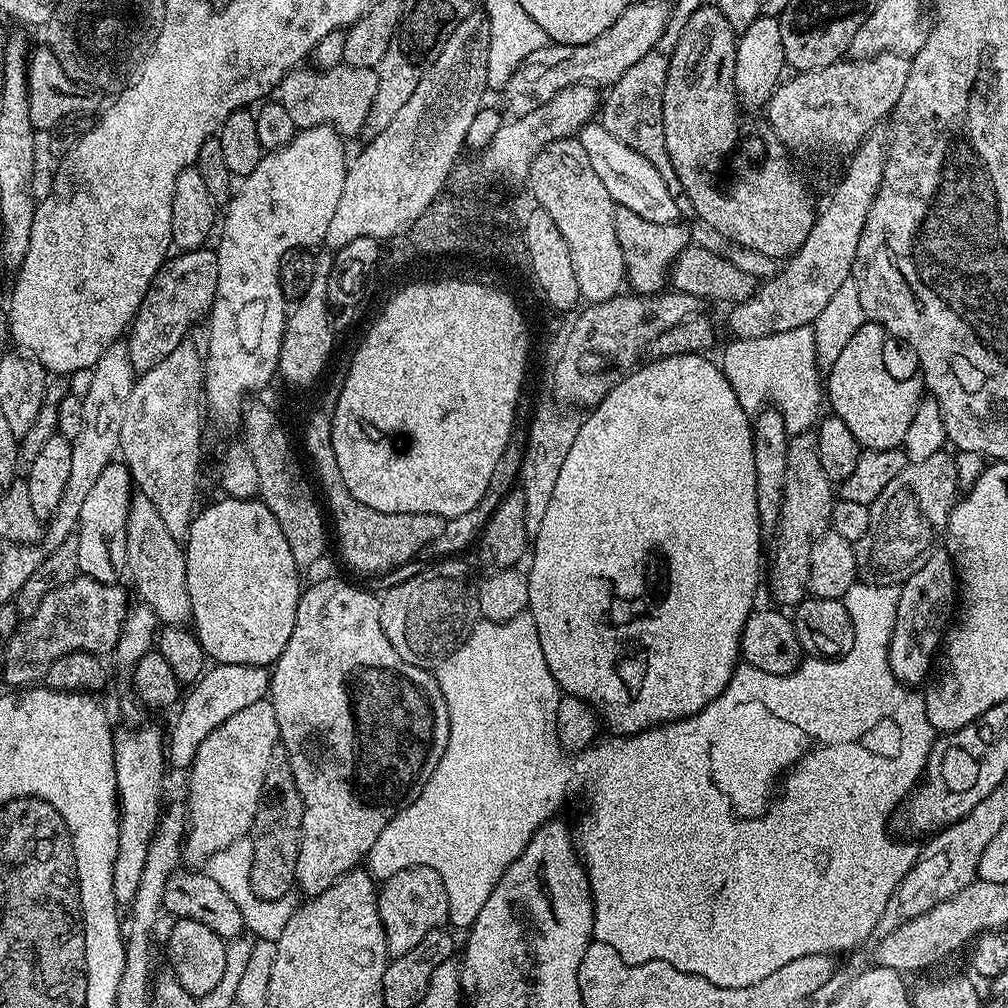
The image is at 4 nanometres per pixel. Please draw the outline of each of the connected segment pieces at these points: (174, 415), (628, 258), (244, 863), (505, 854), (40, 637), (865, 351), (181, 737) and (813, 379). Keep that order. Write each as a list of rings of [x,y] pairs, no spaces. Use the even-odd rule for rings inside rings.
[[[185,338],[177,348],[170,350],[170,354],[166,354],[166,358],[162,358],[162,362],[158,362],[158,366],[141,372],[135,377],[130,390],[130,398],[126,402],[126,414],[122,417],[119,455],[122,457],[123,463],[128,465],[128,472],[132,475],[133,485],[138,489],[139,495],[150,498],[150,502],[154,502],[154,507],[158,509],[158,514],[162,514],[162,522],[166,522],[166,530],[170,530],[172,537],[179,542],[187,537],[188,525],[192,523],[192,517],[198,508],[198,503],[196,504],[196,483],[200,480],[200,408],[202,412],[203,394],[204,358],[201,349],[196,349],[191,344],[191,339]]]
[[[617,207],[614,214],[614,234],[632,236],[632,244],[622,245],[622,254],[627,283],[630,288],[632,284],[631,291],[636,294],[655,294],[665,291],[670,280],[672,264],[691,245],[688,226],[646,222],[646,218],[638,218],[634,210],[622,207]],[[628,248],[632,248],[632,252],[628,252]]]
[[[245,838],[238,842],[230,842],[230,846],[226,846],[226,850],[218,850],[218,854],[214,854],[206,862],[206,871],[210,878],[214,878],[214,882],[218,882],[218,886],[222,886],[222,890],[226,890],[226,894],[230,894],[234,906],[238,906],[238,910],[242,914],[245,929],[249,933],[252,931],[251,935],[257,941],[275,942],[282,934],[282,930],[286,930],[286,922],[290,922],[290,918],[296,913],[298,904],[297,901],[292,901],[291,895],[277,900],[267,900],[254,894],[250,886],[250,866],[253,862],[254,846],[251,839]]]
[[[857,582],[843,599],[854,625],[854,646],[844,656],[805,659],[799,668],[785,676],[766,674],[766,670],[741,663],[734,670],[726,690],[722,690],[722,694],[718,694],[718,698],[714,698],[698,714],[685,720],[673,720],[670,724],[658,724],[632,736],[609,735],[609,740],[601,739],[573,756],[566,754],[558,742],[556,715],[562,693],[550,674],[550,666],[546,666],[546,658],[538,642],[538,626],[534,626],[531,612],[523,612],[501,624],[477,619],[464,641],[434,672],[448,707],[446,750],[422,794],[418,794],[412,803],[405,804],[386,830],[378,834],[378,842],[374,842],[366,857],[367,871],[377,881],[383,882],[403,868],[430,866],[438,870],[446,886],[448,924],[453,929],[467,930],[472,927],[474,918],[478,918],[478,910],[486,906],[486,898],[490,898],[502,874],[520,857],[522,850],[526,850],[534,833],[559,813],[556,811],[563,806],[564,799],[571,792],[584,791],[584,800],[588,805],[580,820],[580,832],[578,828],[578,851],[592,891],[592,934],[595,939],[606,942],[606,946],[614,946],[622,962],[641,964],[661,960],[670,962],[670,966],[678,970],[706,978],[706,982],[719,988],[745,988],[754,986],[754,982],[762,982],[762,978],[770,978],[774,970],[782,970],[786,962],[794,962],[796,958],[806,958],[810,954],[837,954],[843,948],[862,943],[868,935],[876,932],[886,910],[886,902],[890,902],[890,894],[898,890],[898,882],[902,882],[902,878],[906,878],[908,871],[916,865],[918,848],[903,844],[900,840],[892,841],[888,833],[888,819],[899,804],[901,807],[907,801],[912,789],[923,777],[934,739],[930,718],[926,718],[923,695],[915,687],[901,684],[890,670],[888,643],[892,637],[899,597],[898,584]]]
[[[76,575],[70,582],[62,587],[47,592],[42,598],[42,606],[34,610],[32,616],[27,617],[26,622],[21,623],[16,633],[8,639],[6,650],[2,653],[4,660],[4,680],[13,689],[20,690],[25,686],[36,686],[41,683],[50,670],[50,666],[58,658],[62,658],[71,652],[94,652],[97,654],[111,653],[116,647],[120,631],[124,625],[124,619],[130,607],[130,599],[120,589],[119,583],[103,584],[93,580],[90,576]]]
[[[865,322],[861,328],[843,347],[838,360],[826,372],[826,400],[832,403],[831,411],[846,426],[850,426],[850,434],[860,443],[861,449],[867,450],[890,450],[901,447],[906,438],[906,429],[910,427],[910,422],[914,419],[914,410],[918,410],[922,397],[926,389],[924,381],[919,375],[913,374],[905,380],[899,380],[894,373],[888,372],[884,365],[884,340],[886,333],[880,324]]]
[[[216,664],[209,667],[203,676],[189,689],[190,694],[179,705],[179,712],[166,734],[166,760],[169,767],[186,770],[191,767],[194,754],[203,739],[219,725],[250,706],[267,697],[270,683],[269,671],[263,665],[255,664]]]
[[[811,327],[786,330],[782,334],[770,334],[766,338],[733,339],[724,352],[722,367],[724,376],[730,382],[742,410],[755,414],[765,406],[771,406],[782,414],[784,425],[789,430],[808,430],[817,423],[822,404],[822,369],[816,361],[815,334]]]

